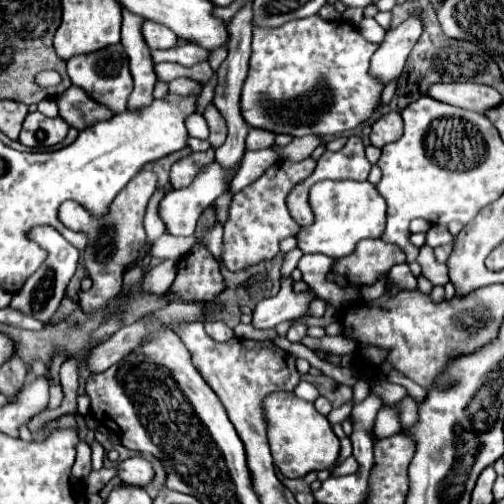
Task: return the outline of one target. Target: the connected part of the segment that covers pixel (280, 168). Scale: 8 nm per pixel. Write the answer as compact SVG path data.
M312 157L302 159L298 163L294 163L294 161L280 161L280 163L272 165L272 167L268 167L258 181L254 181L252 185L244 187L242 191L238 191L234 195L232 205L230 205L230 215L228 215L228 221L224 225L224 257L222 259L224 259L224 265L226 265L228 271L236 273L236 271L242 271L242 269L246 269L250 265L256 265L256 263L264 261L264 259L276 257L280 253L280 247L278 247L280 241L284 237L288 237L288 235L296 235L298 233L300 225L290 217L286 205L286 198L288 193L290 193L290 189L296 183L300 183L302 179L306 179L314 171L314 167L316 167L316 161Z

